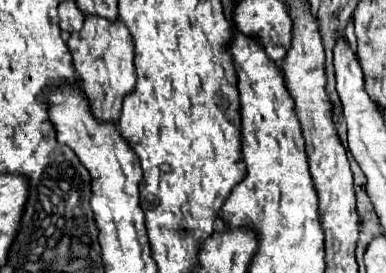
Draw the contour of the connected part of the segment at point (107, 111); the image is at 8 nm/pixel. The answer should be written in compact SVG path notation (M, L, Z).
M87 17L79 33L71 33L67 47L73 55L75 69L81 79L81 89L91 101L91 113L101 123L117 123L123 99L135 89L133 45L127 27L117 19L109 23L103 17Z

